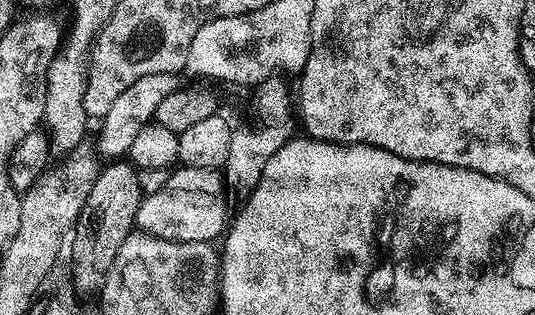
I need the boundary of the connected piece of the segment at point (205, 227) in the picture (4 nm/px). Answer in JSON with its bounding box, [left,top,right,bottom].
[135,165,229,243]

